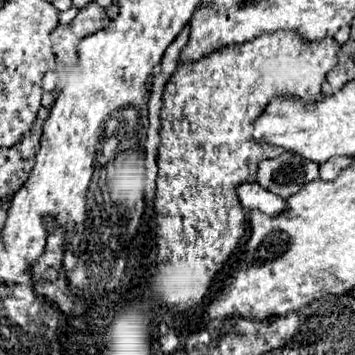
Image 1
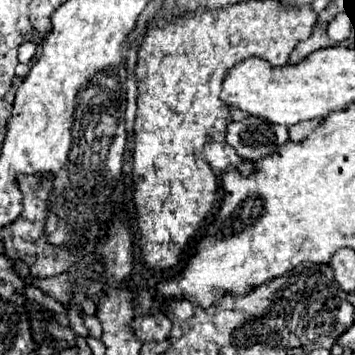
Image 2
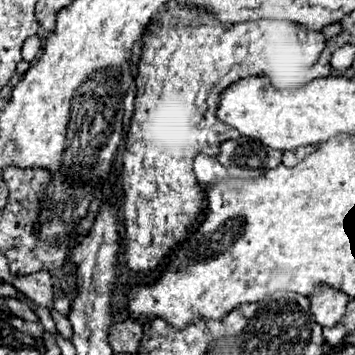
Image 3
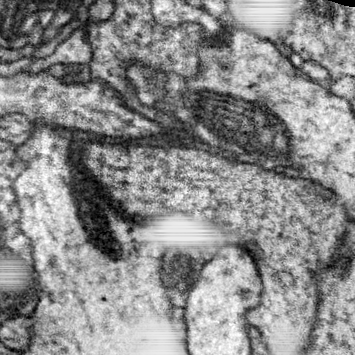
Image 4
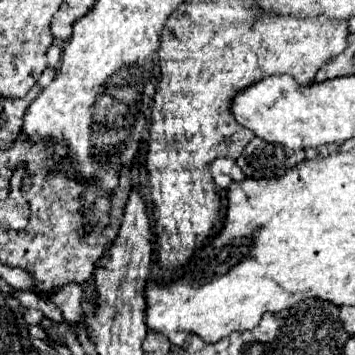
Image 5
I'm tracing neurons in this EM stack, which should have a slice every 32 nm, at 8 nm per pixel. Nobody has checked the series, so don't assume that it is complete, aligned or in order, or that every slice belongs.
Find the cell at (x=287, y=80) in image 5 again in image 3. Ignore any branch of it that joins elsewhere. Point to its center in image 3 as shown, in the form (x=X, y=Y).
(x=307, y=115)

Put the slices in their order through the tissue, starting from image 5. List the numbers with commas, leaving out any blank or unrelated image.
5, 4, 3, 2, 1

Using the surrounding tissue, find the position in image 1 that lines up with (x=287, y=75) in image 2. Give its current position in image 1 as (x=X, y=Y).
(x=322, y=107)

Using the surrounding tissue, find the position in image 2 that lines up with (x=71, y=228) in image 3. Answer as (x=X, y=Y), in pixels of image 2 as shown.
(x=88, y=226)

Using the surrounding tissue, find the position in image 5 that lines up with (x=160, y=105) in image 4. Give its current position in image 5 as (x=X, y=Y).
(x=109, y=206)

